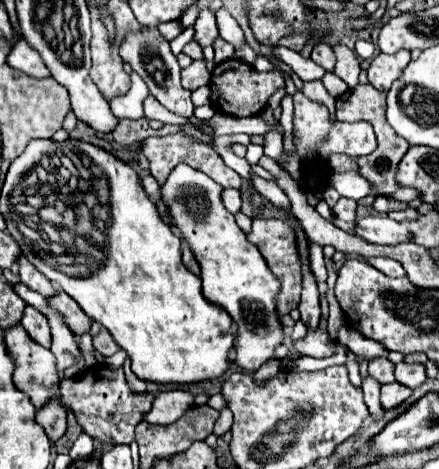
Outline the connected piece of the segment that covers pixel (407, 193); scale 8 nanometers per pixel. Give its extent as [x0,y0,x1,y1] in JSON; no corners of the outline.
[382,188,416,202]

